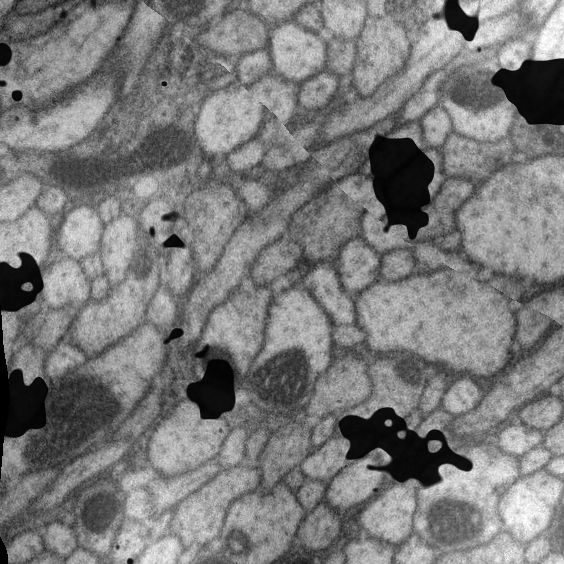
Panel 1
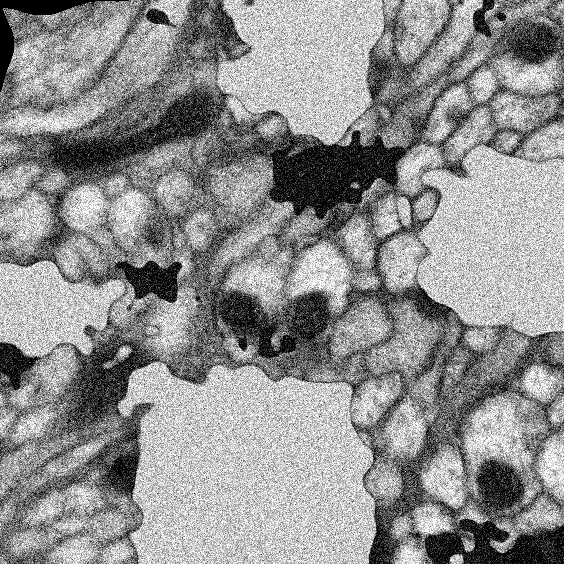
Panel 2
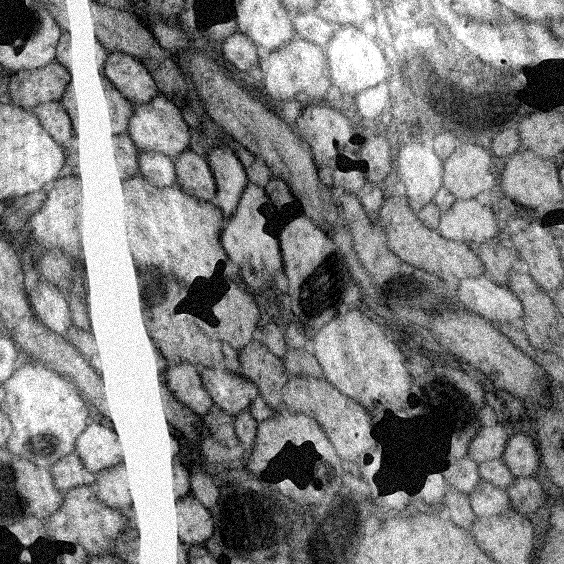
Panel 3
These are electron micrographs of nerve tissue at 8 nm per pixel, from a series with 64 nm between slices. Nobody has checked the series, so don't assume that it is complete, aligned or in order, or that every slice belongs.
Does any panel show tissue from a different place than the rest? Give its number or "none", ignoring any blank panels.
none

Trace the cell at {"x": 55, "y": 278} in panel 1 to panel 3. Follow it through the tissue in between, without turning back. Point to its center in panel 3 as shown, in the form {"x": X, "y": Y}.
{"x": 468, "y": 221}

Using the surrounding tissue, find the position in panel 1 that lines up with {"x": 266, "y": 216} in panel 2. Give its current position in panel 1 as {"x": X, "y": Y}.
{"x": 241, "y": 255}

